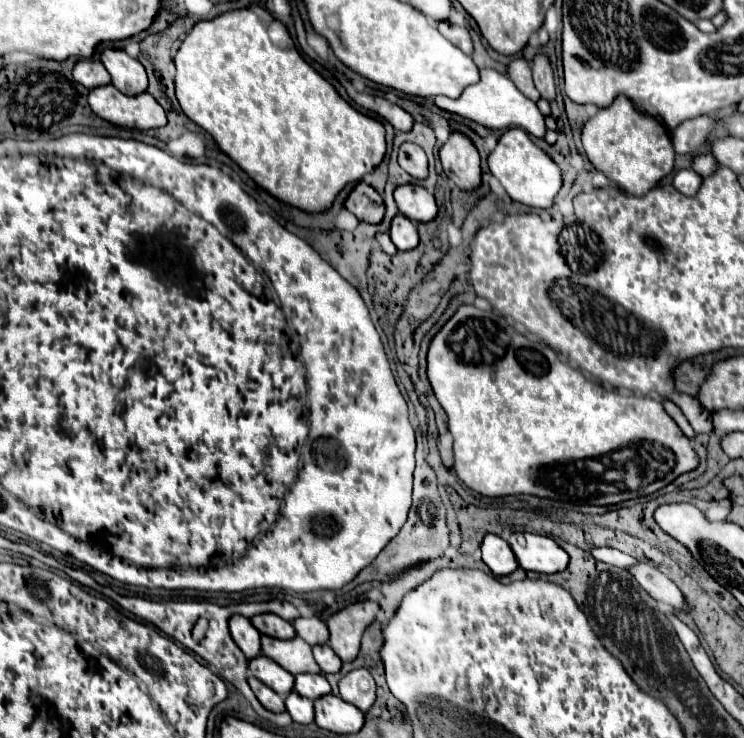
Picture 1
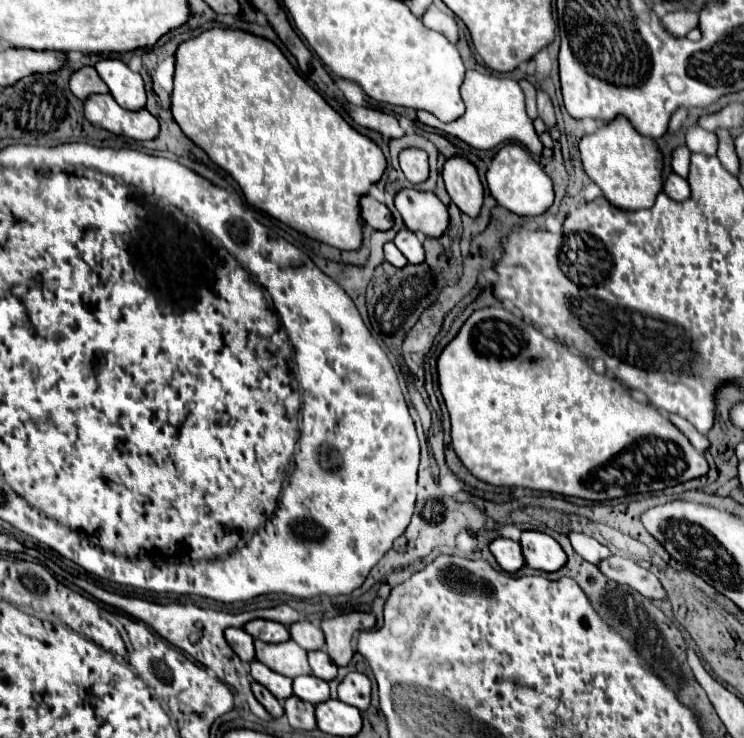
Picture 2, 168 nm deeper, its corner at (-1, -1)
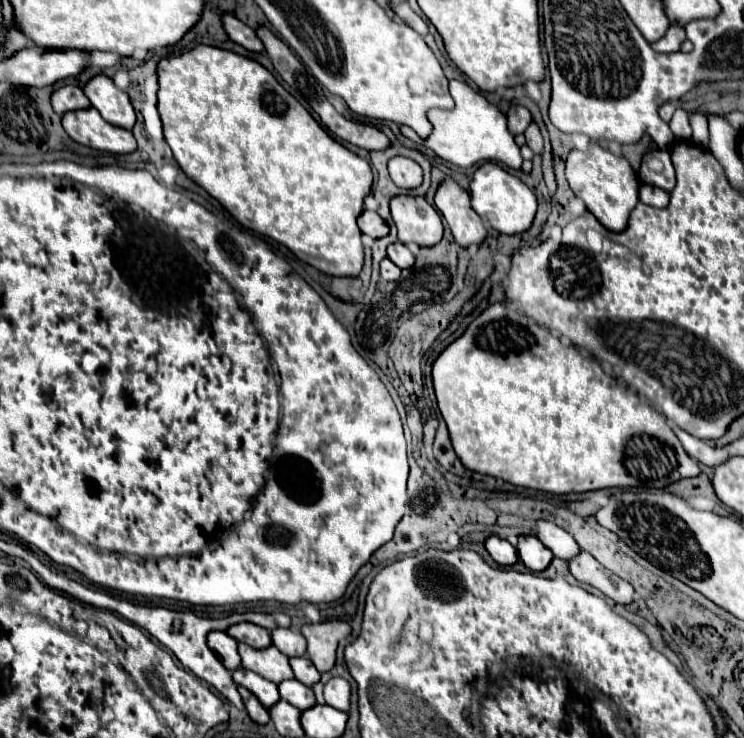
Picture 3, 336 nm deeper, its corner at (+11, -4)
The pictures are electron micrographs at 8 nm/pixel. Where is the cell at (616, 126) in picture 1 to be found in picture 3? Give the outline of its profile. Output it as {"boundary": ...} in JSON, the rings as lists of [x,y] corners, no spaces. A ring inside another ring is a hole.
{"boundary":[[[590,142],[586,152],[572,150],[566,160],[566,180],[574,194],[584,200],[586,208],[612,232],[620,232],[628,224],[630,210],[640,202],[640,180],[624,156],[612,154],[598,142]]]}

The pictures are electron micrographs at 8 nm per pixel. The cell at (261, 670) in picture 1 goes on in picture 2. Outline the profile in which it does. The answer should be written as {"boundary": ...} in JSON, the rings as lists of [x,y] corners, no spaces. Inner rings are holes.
{"boundary":[[[256,659],[250,663],[250,675],[254,677],[254,681],[264,685],[280,701],[284,701],[284,699],[288,699],[292,695],[292,679],[268,669],[264,663],[260,663]]]}

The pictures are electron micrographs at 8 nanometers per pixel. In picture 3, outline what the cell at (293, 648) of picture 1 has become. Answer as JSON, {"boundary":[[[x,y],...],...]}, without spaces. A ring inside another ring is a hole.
{"boundary":[[[238,644],[238,652],[242,656],[242,666],[254,670],[256,674],[268,678],[274,684],[288,680],[294,676],[288,656],[284,656],[276,646],[268,646],[262,650],[254,650],[248,644]]]}

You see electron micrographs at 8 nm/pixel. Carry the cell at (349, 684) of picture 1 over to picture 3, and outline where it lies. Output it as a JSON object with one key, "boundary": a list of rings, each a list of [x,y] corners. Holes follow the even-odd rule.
{"boundary":[[[332,678],[324,686],[324,700],[328,706],[348,712],[350,710],[350,682],[344,678]]]}

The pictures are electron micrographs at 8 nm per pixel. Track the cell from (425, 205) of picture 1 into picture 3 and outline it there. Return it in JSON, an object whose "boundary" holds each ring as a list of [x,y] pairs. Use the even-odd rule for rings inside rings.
{"boundary":[[[394,196],[390,214],[396,222],[400,242],[416,242],[418,246],[434,246],[440,242],[442,218],[424,198]]]}

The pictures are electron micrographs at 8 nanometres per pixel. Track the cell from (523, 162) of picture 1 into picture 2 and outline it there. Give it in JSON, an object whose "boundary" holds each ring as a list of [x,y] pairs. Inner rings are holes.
{"boundary":[[[510,143],[504,145],[492,159],[488,173],[486,173],[486,183],[490,189],[490,195],[496,199],[498,205],[508,209],[510,213],[516,213],[520,217],[536,217],[542,215],[554,201],[554,191],[552,191],[552,181],[550,177],[542,171],[542,167],[526,153],[520,145]]]}

